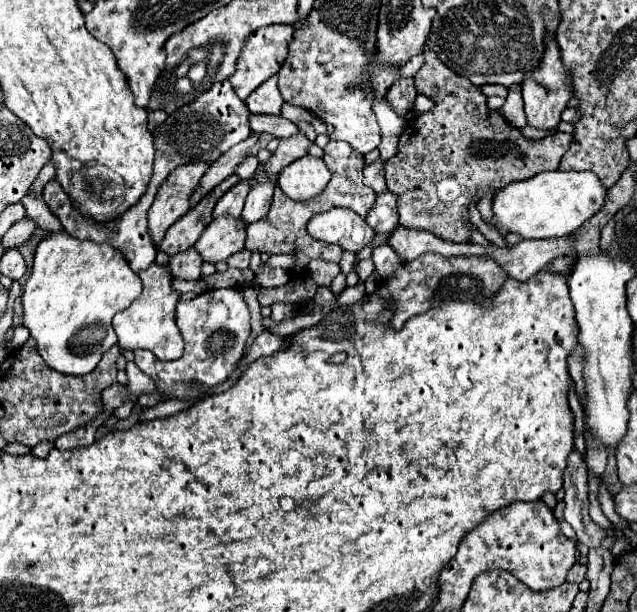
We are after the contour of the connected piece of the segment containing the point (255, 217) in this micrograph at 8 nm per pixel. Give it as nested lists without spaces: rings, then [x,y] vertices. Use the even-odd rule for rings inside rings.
[[[261,177],[259,183],[255,187],[251,187],[251,191],[247,195],[247,203],[245,203],[243,213],[241,213],[243,223],[249,225],[249,223],[255,223],[255,221],[259,221],[259,219],[263,219],[267,215],[275,185],[277,185],[275,181]]]

